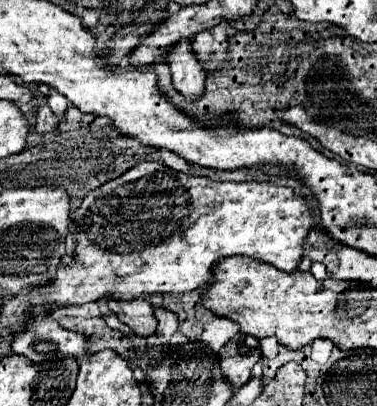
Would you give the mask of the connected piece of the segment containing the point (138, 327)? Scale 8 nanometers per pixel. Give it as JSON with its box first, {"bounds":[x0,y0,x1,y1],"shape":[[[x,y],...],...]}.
{"bounds":[109,299,157,337],"shape":[[[109,299],[109,309],[123,321],[127,323],[135,335],[139,337],[149,337],[155,333],[157,323],[155,323],[155,313],[153,305],[145,299],[135,299],[135,301],[111,301]]]}

